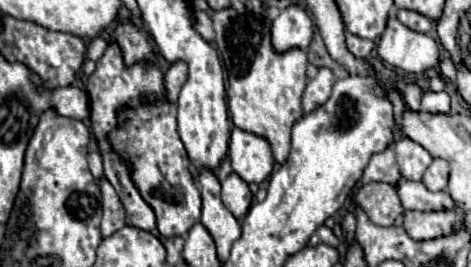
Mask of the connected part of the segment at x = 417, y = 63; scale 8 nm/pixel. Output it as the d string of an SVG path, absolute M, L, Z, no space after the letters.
M390 16L378 42L378 56L404 72L418 74L438 64L440 50L430 34L414 32Z

